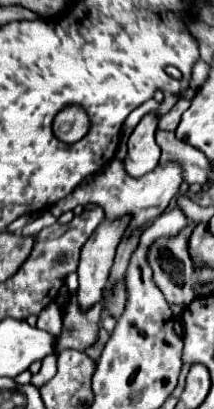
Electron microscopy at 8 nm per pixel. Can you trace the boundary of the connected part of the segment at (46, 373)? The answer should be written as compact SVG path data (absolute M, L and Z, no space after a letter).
M50 353L50 355L46 355L46 359L42 359L40 371L36 375L32 375L32 383L36 387L42 387L46 381L50 381L54 377L54 373L56 373L56 355Z

